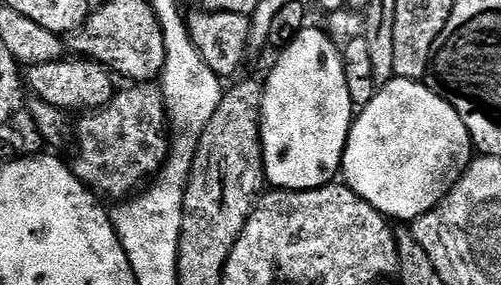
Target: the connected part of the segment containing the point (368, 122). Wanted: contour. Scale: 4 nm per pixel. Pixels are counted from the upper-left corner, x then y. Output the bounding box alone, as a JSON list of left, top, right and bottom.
[342,76,474,223]

